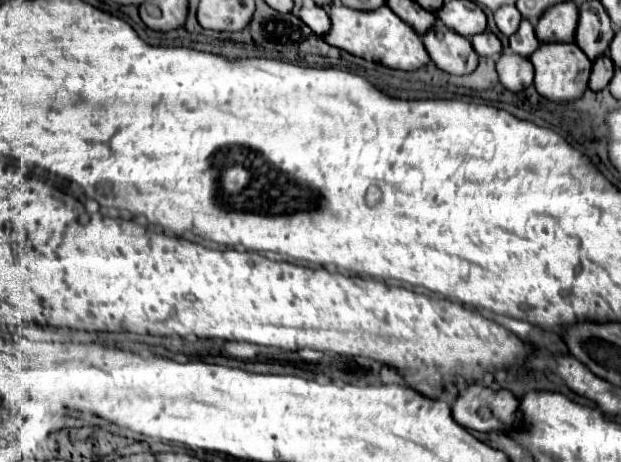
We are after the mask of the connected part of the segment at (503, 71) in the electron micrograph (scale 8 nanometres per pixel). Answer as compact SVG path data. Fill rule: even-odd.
M502 51L498 55L496 71L498 71L500 83L508 91L514 91L514 93L526 89L534 79L534 69L532 69L530 61L522 55L510 53L510 51Z

